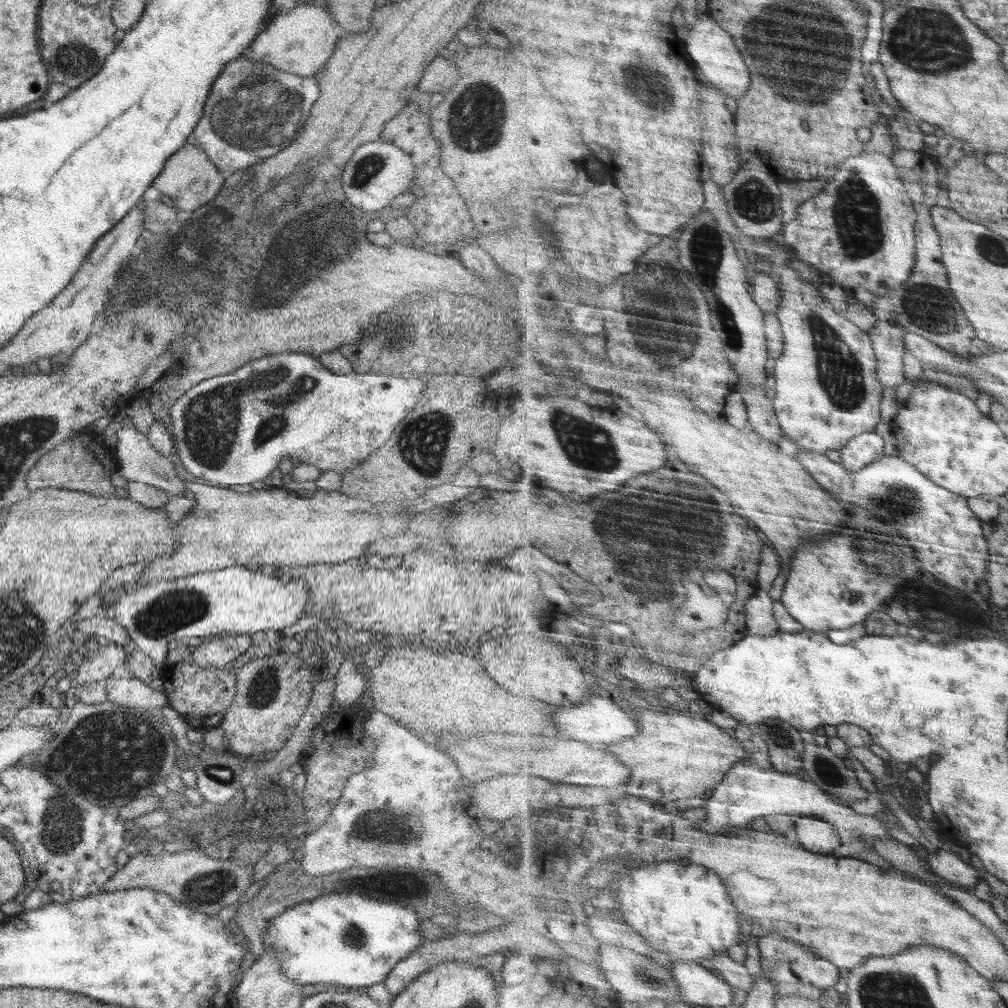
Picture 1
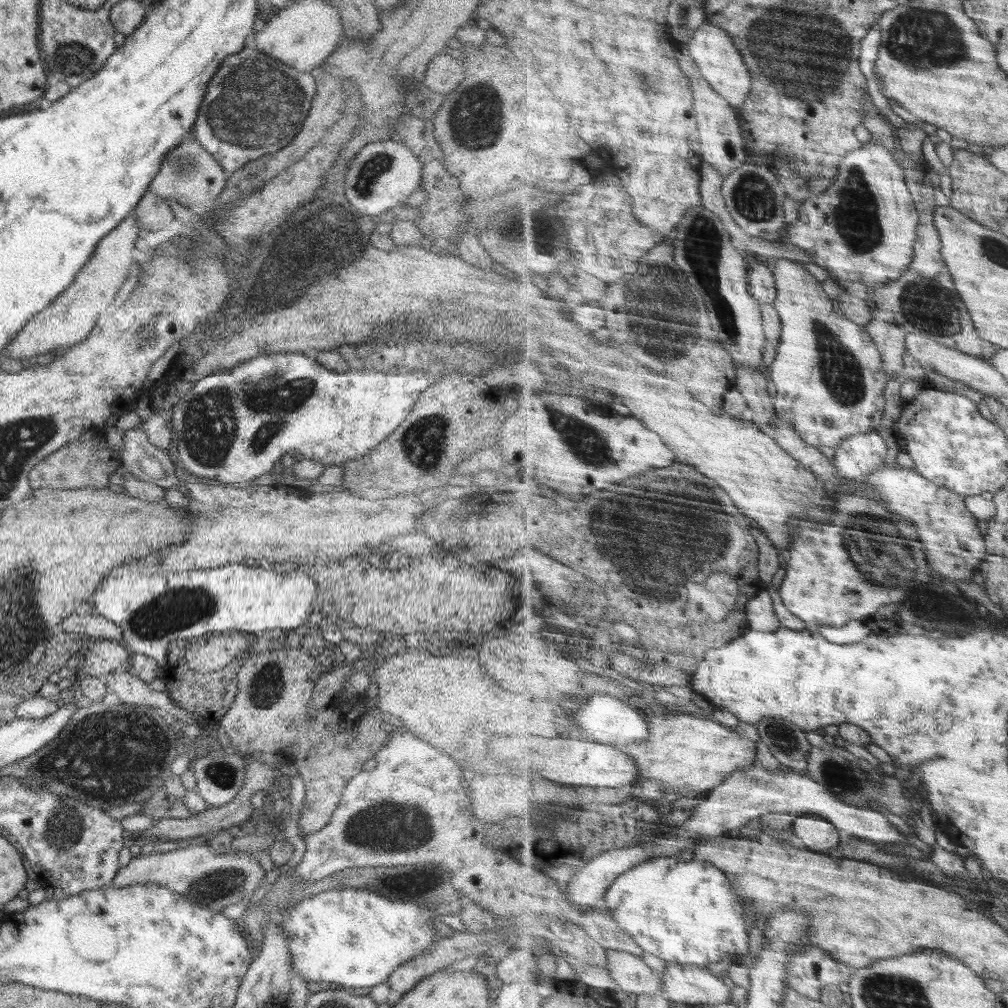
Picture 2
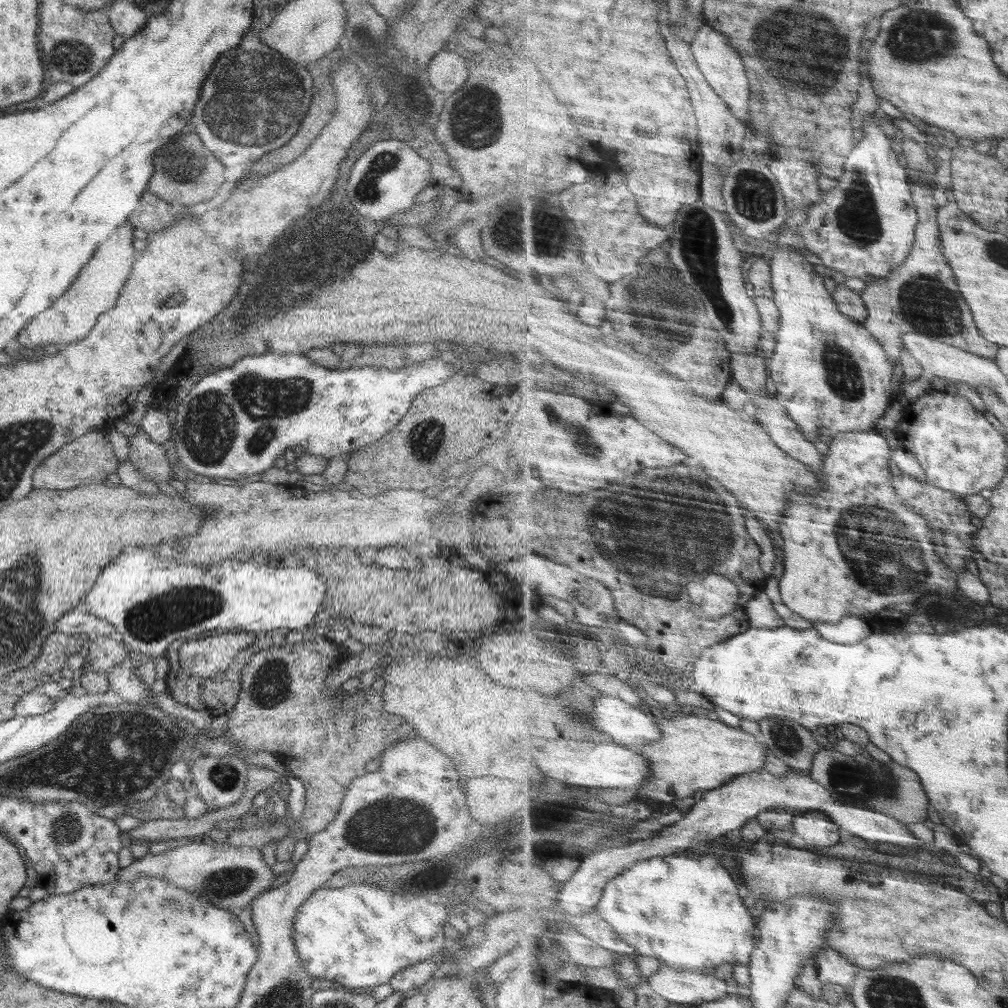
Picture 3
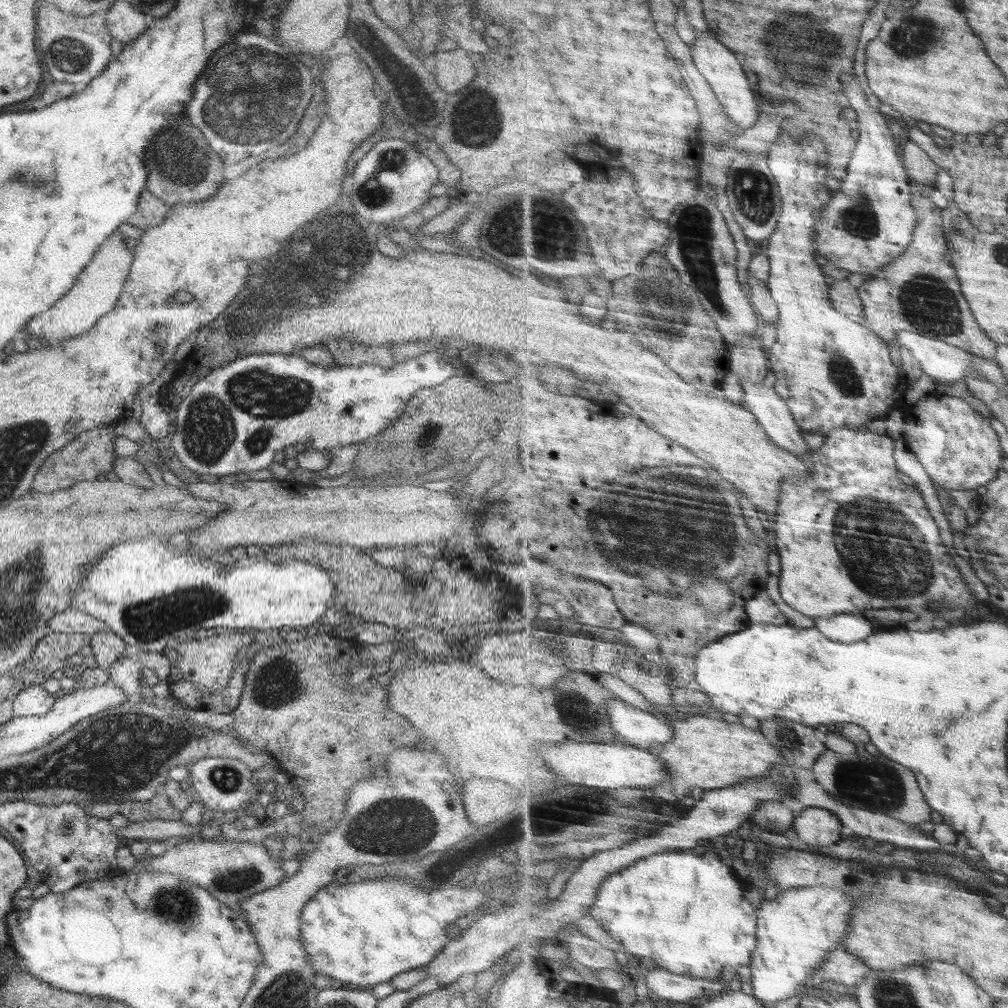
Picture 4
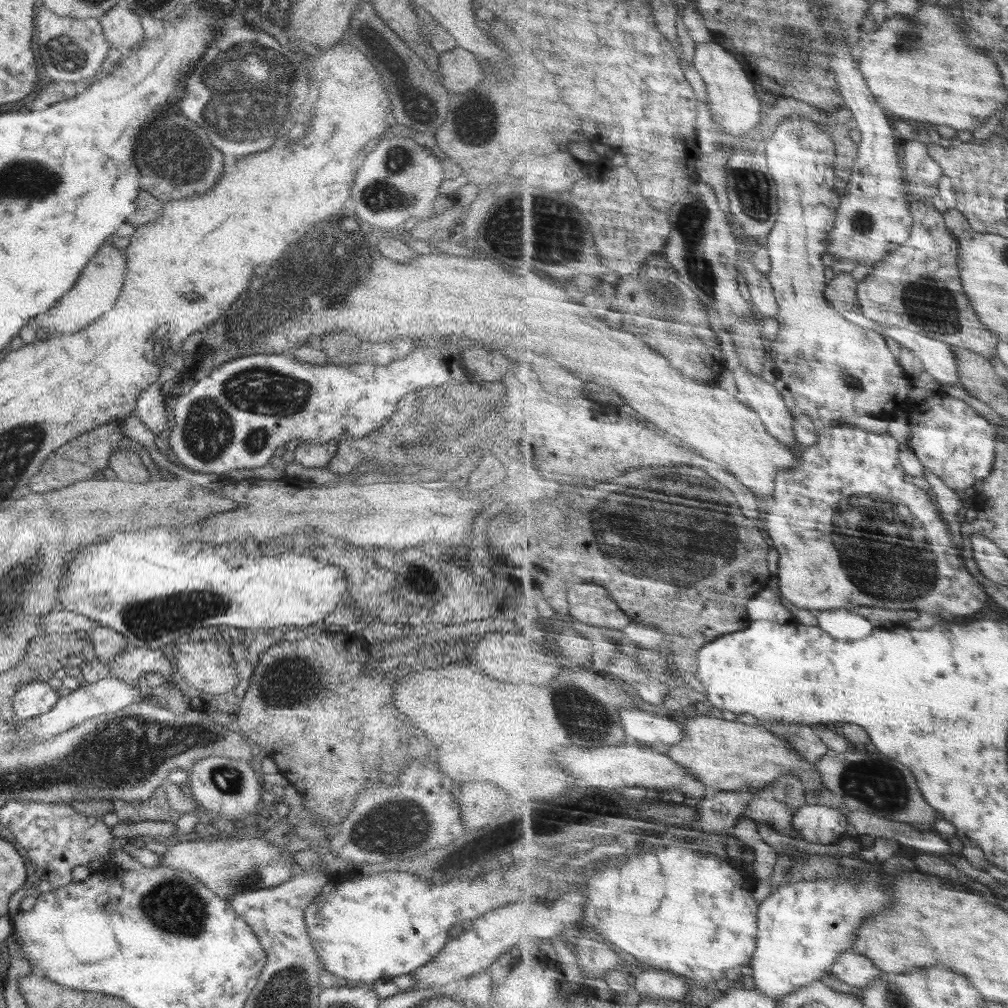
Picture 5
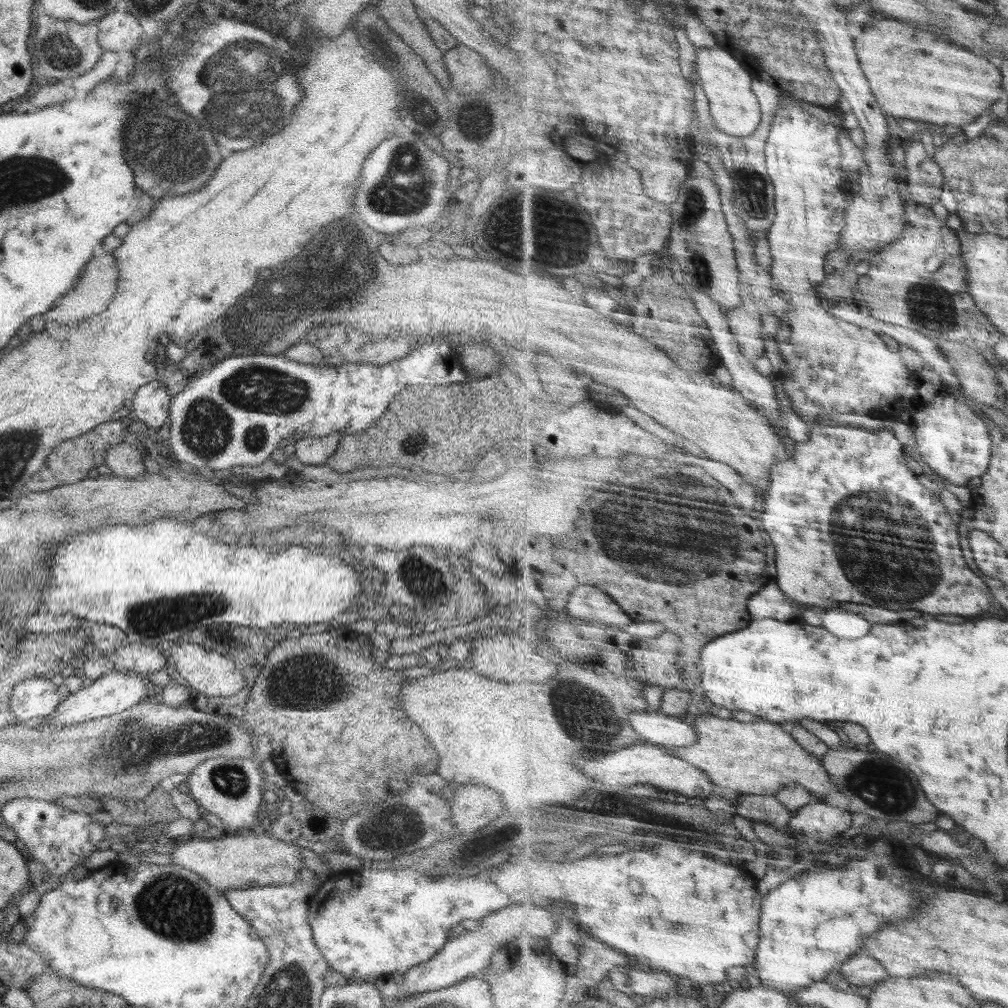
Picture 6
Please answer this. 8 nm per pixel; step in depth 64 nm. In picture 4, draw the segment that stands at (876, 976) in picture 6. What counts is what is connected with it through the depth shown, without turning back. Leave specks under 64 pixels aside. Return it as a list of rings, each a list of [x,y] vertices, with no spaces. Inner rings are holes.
[[[838,948],[831,952],[827,963],[813,972],[805,986],[810,990],[819,990],[824,982],[831,980],[857,987],[873,970],[859,956]]]

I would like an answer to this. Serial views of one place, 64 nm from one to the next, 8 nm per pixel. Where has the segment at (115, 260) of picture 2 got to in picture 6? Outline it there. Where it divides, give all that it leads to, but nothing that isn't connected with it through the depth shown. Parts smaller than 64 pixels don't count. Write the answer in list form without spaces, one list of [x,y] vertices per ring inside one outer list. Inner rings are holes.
[[[102,254],[92,258],[86,268],[84,274],[80,276],[78,284],[74,286],[74,290],[70,290],[66,296],[60,298],[60,302],[56,304],[56,308],[60,310],[48,310],[44,314],[44,320],[52,320],[54,324],[76,324],[88,316],[96,316],[100,312],[104,312],[104,308],[108,308],[108,304],[114,298],[116,292],[116,282],[118,282],[118,274],[116,274],[116,262],[112,254]]]

